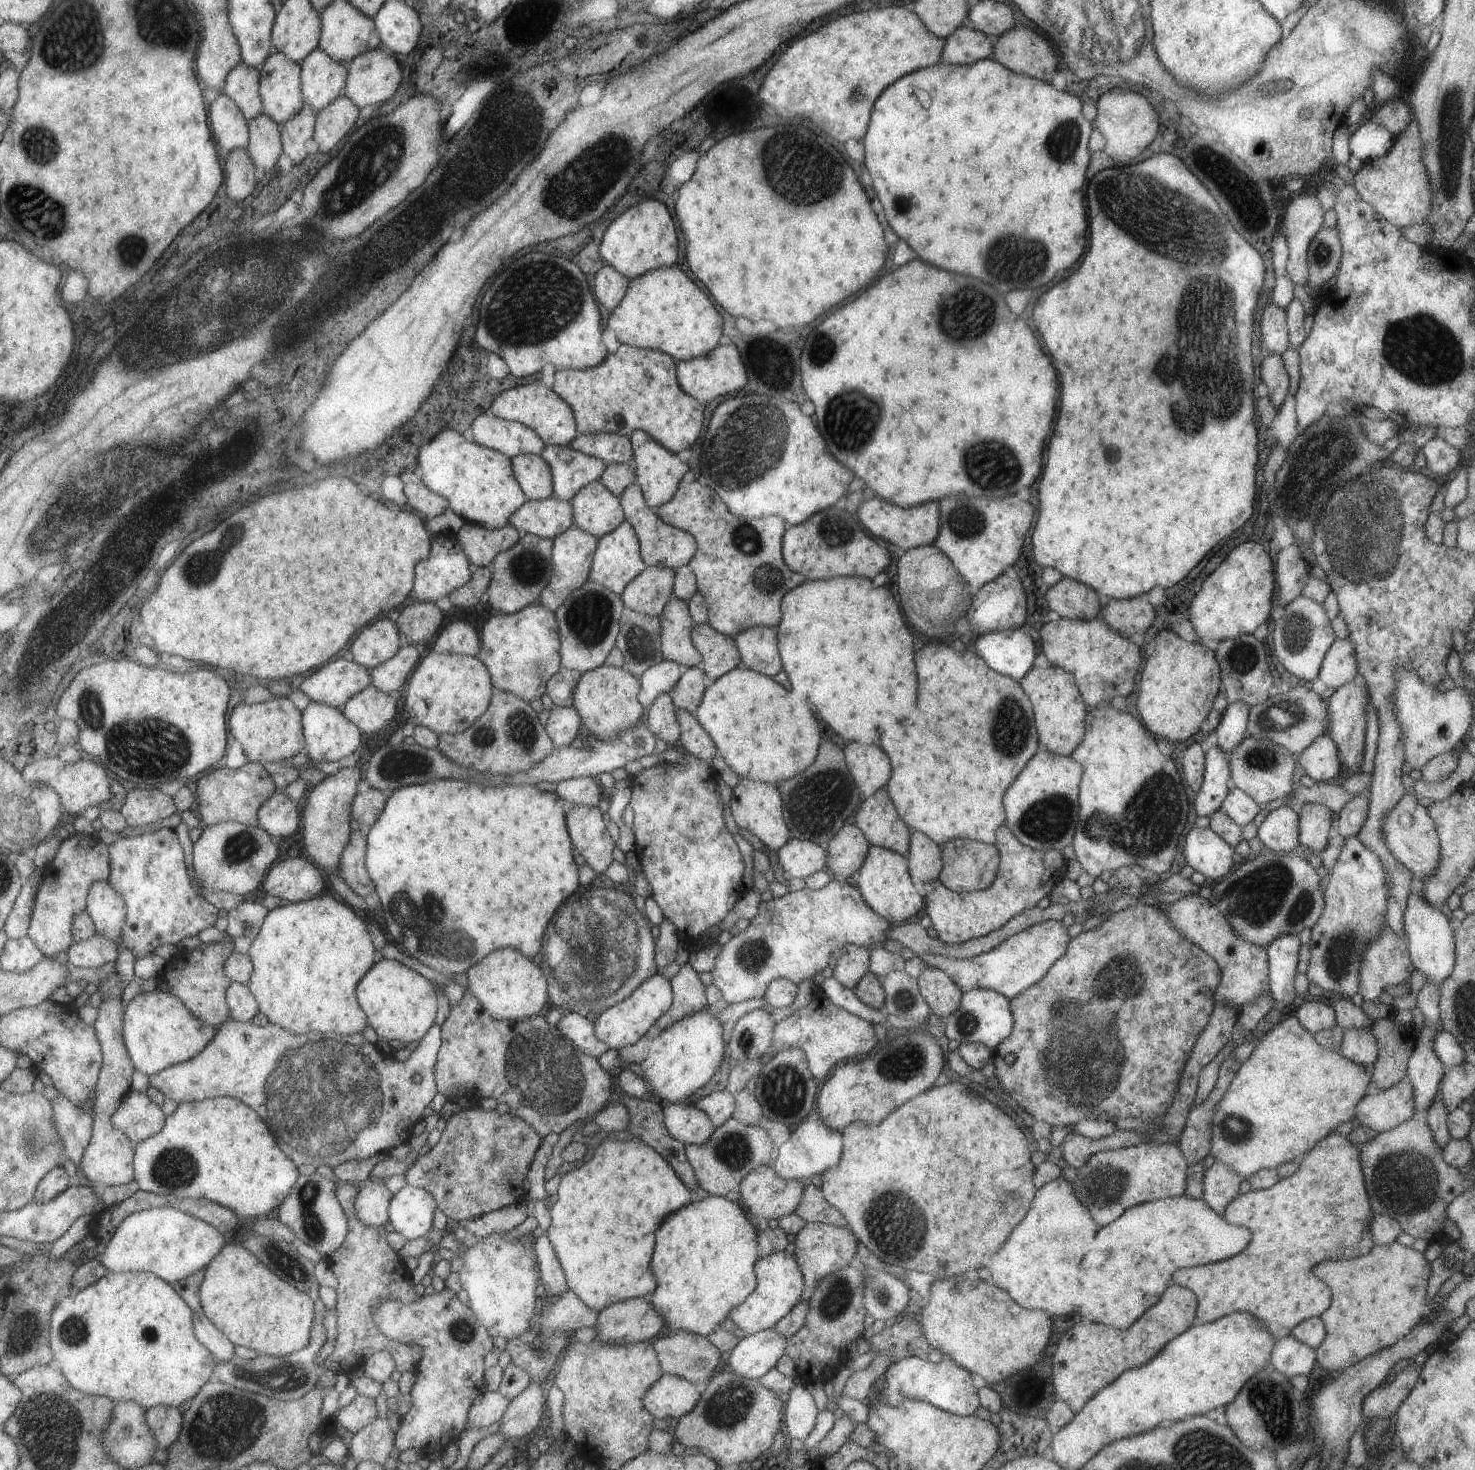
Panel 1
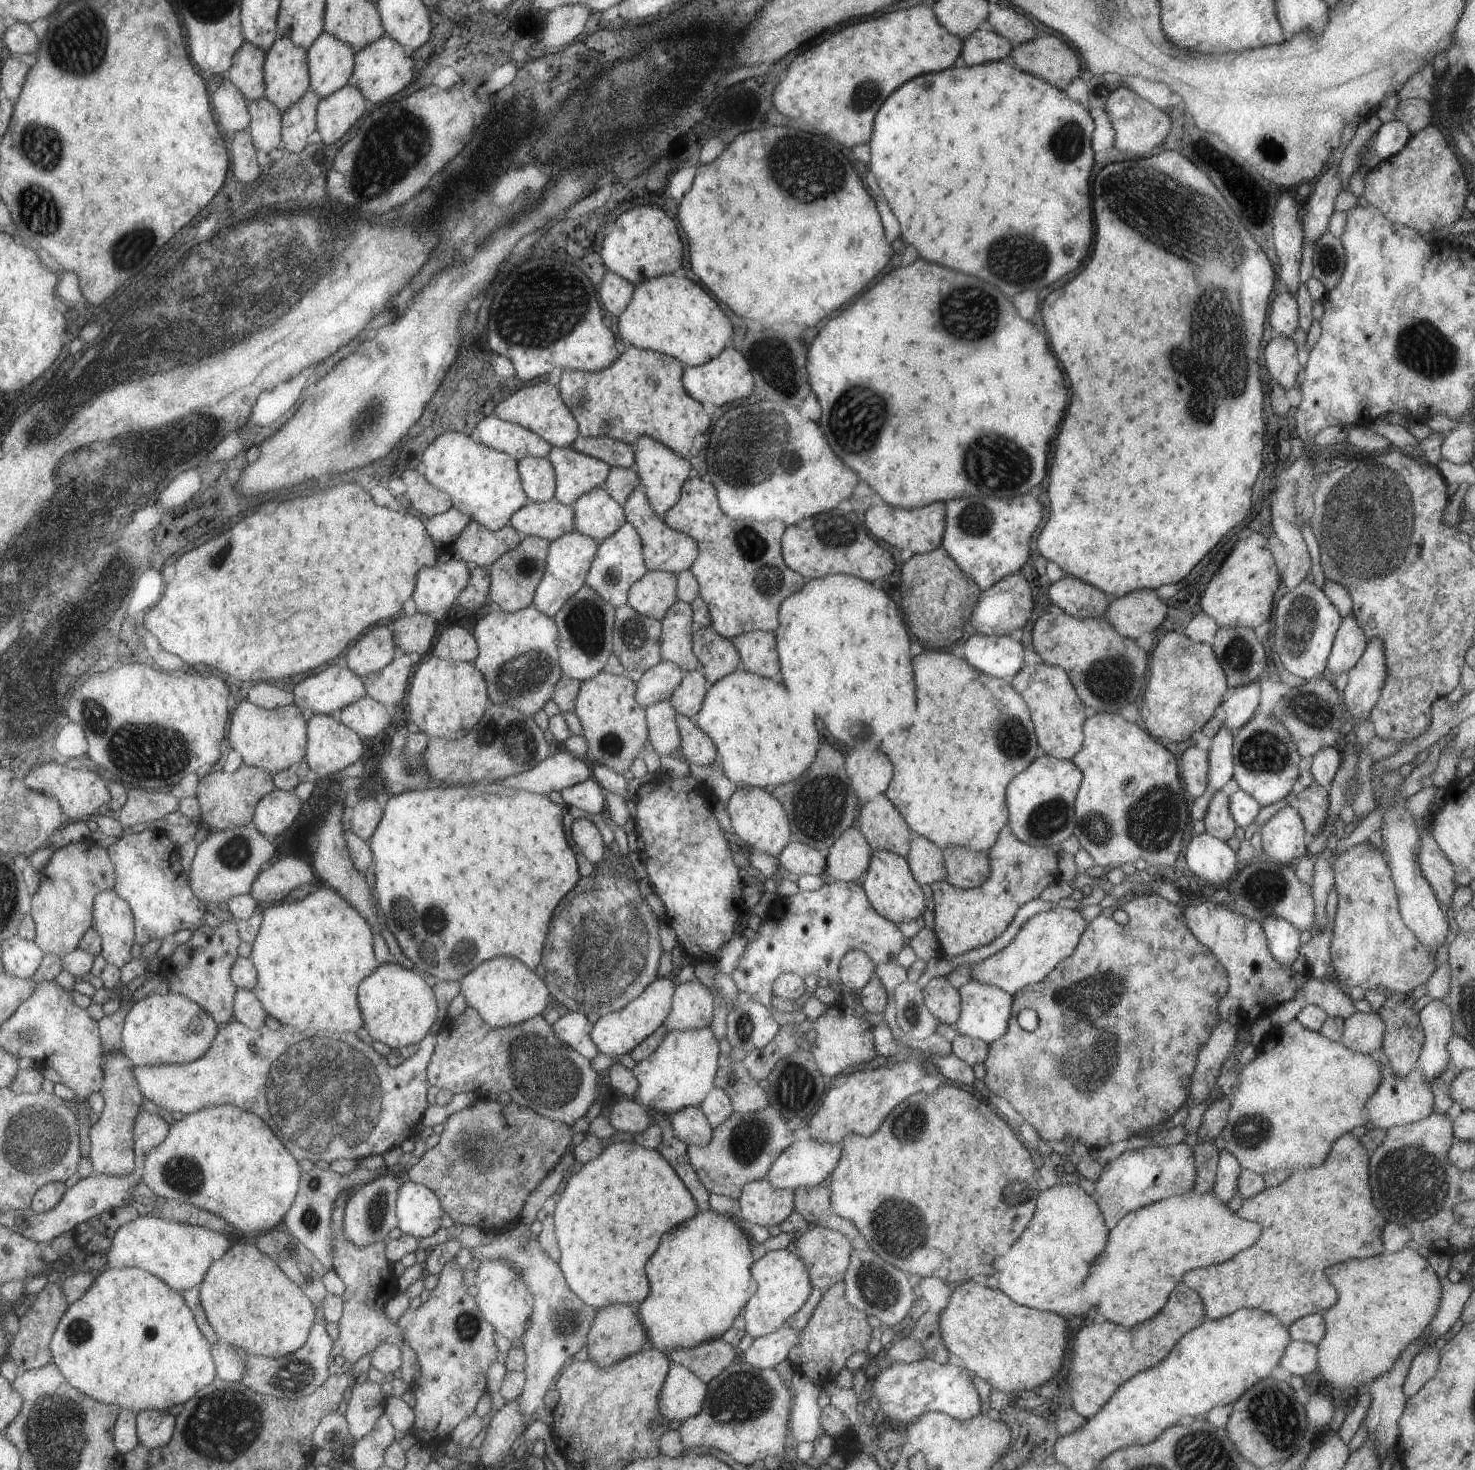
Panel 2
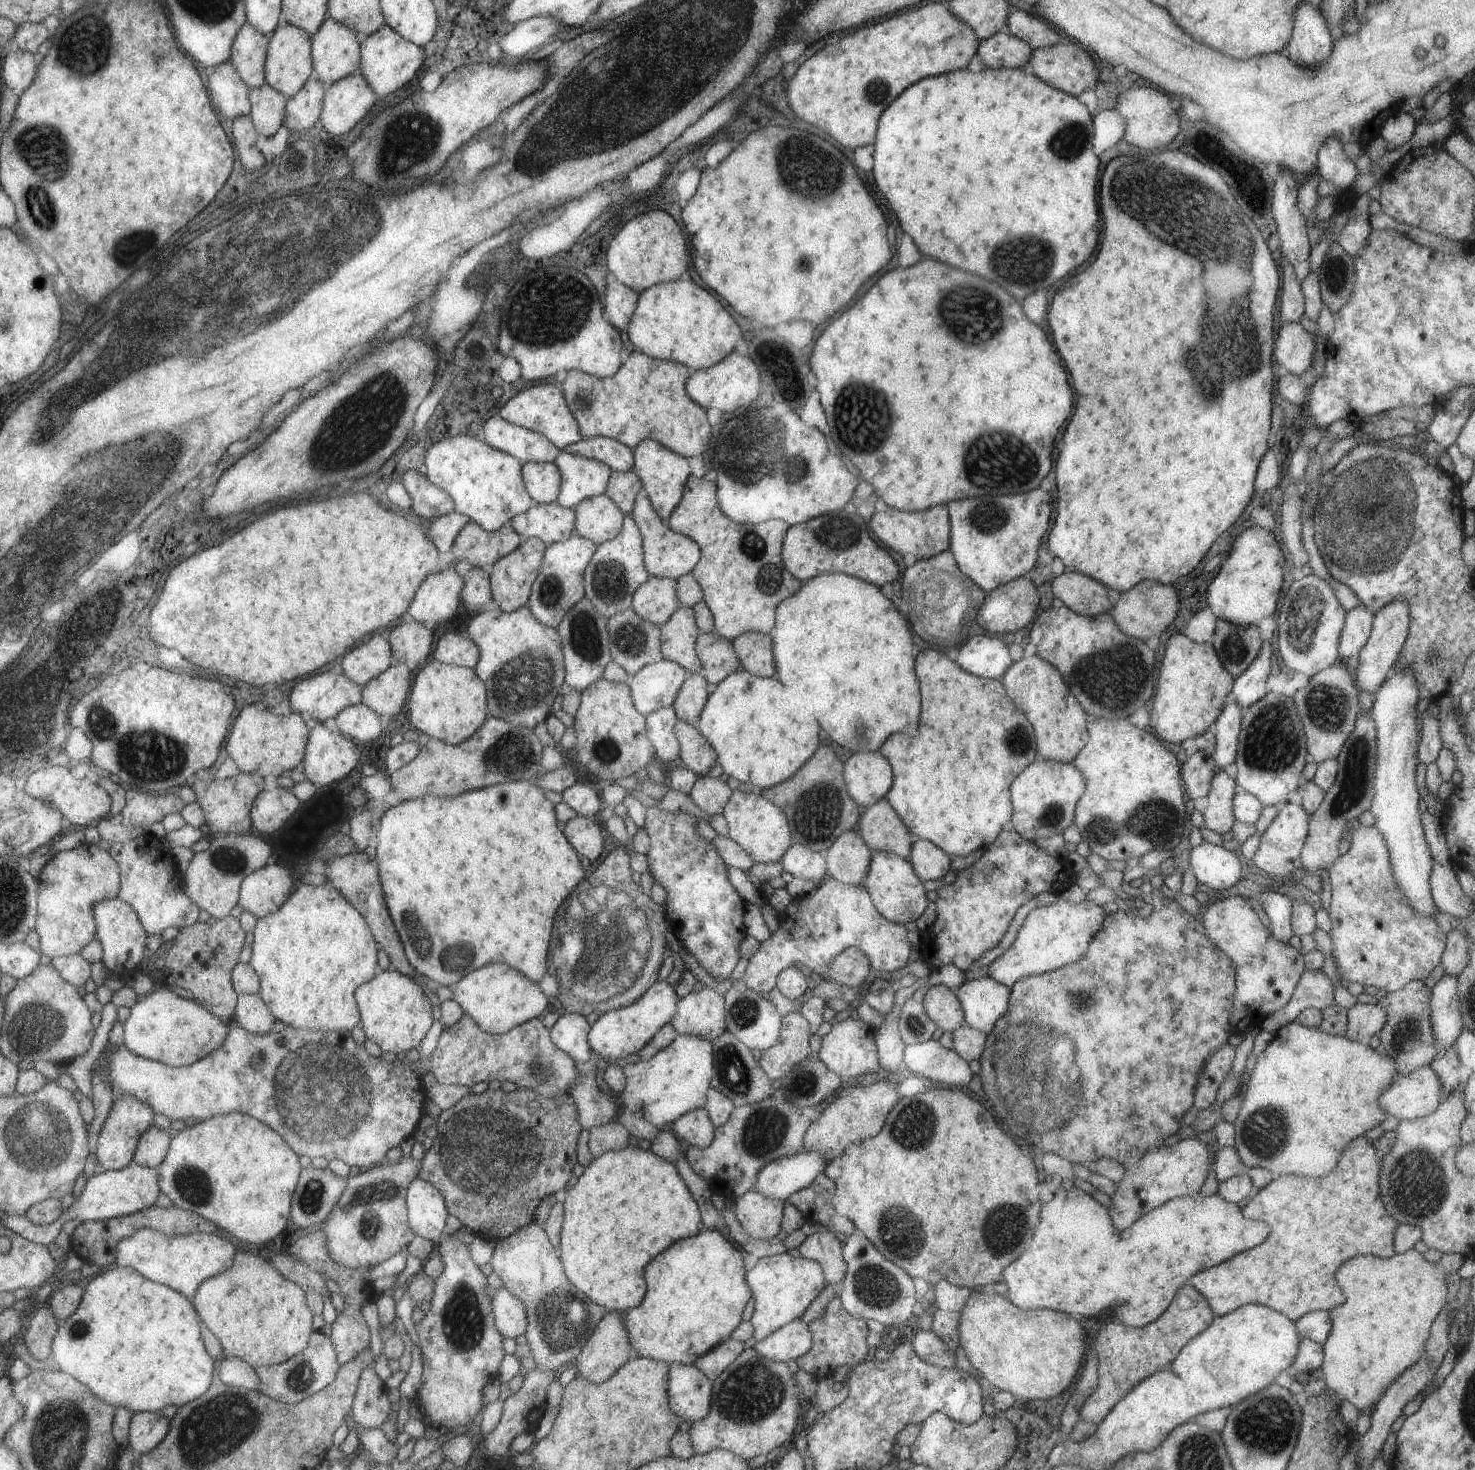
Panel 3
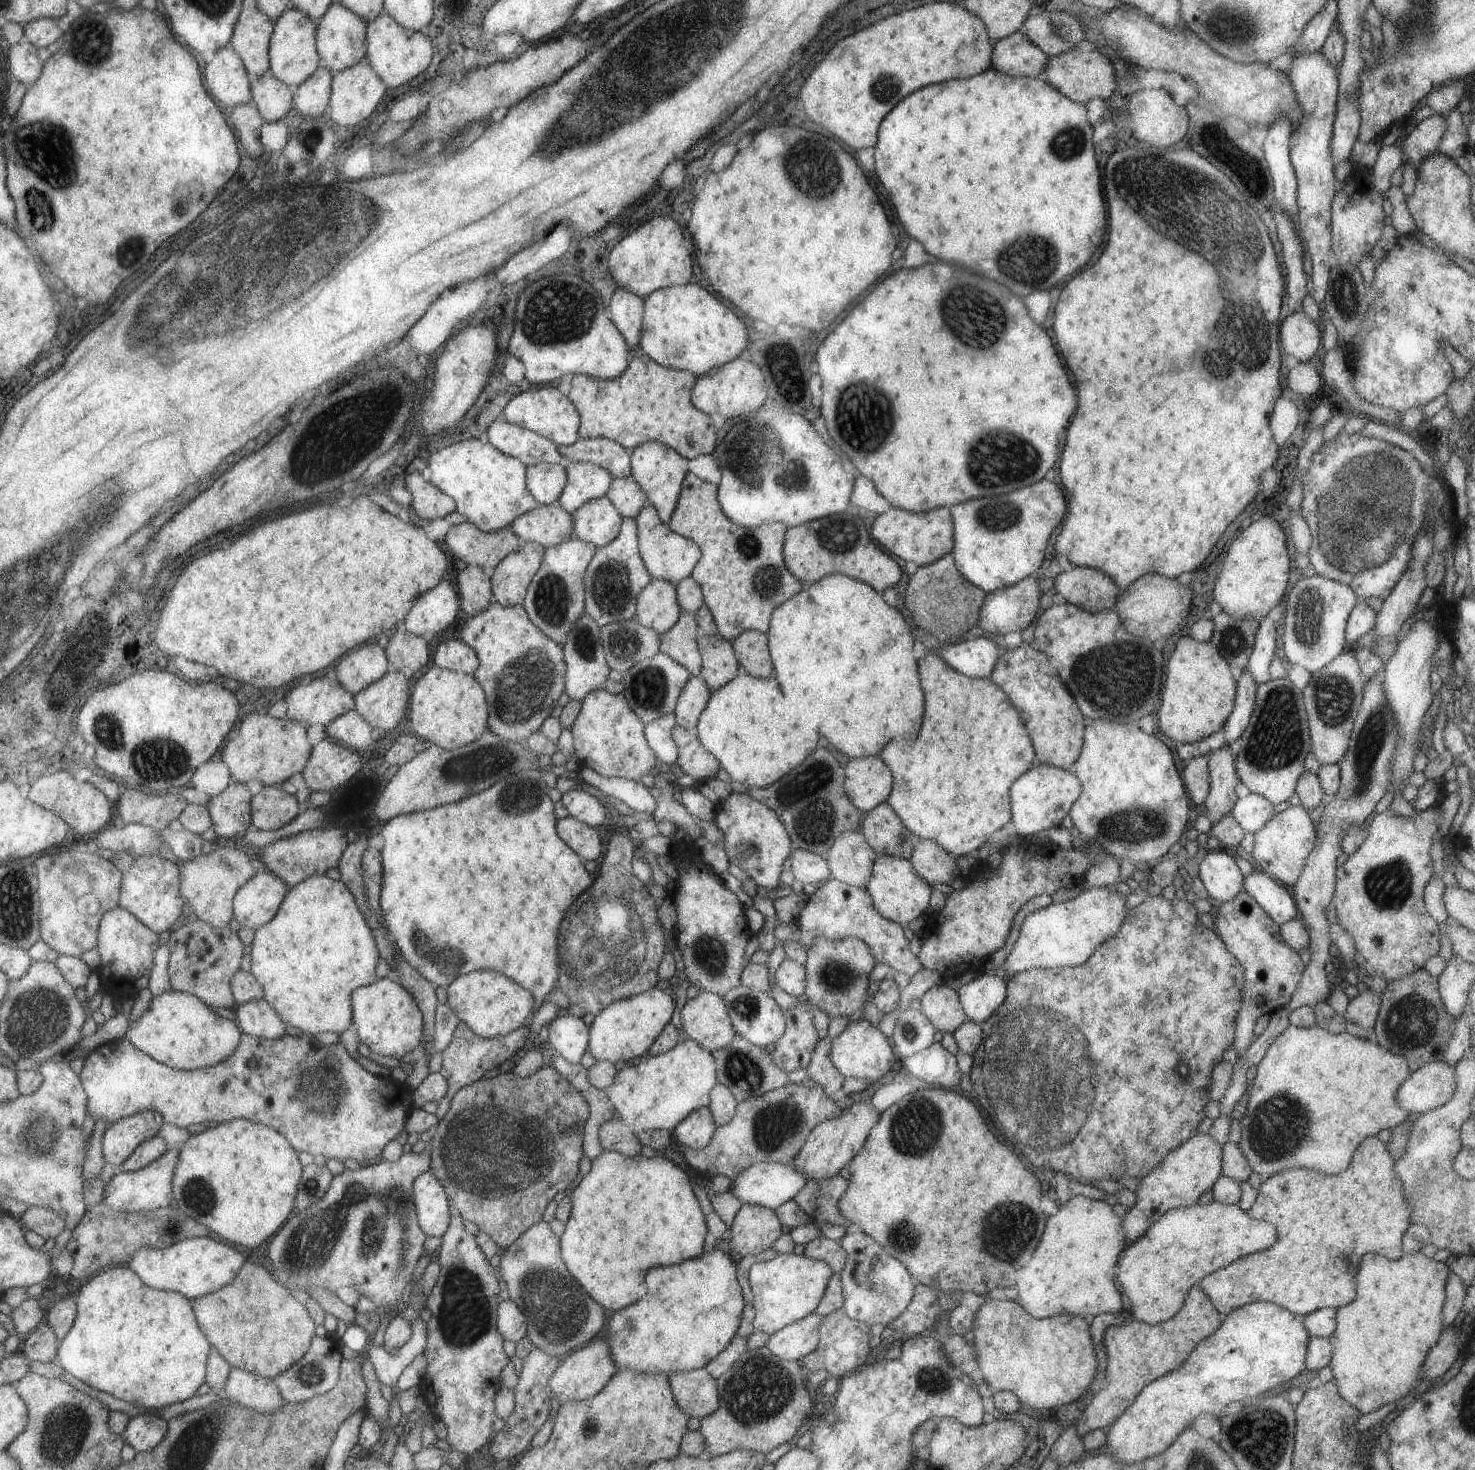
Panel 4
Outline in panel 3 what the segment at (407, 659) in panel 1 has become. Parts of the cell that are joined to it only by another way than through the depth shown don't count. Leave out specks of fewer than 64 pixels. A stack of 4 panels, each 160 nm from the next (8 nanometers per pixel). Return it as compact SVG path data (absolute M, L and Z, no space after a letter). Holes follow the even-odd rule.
M397 663L371 678L361 688L361 703L388 723L389 719L401 712L407 692L411 686L411 667Z

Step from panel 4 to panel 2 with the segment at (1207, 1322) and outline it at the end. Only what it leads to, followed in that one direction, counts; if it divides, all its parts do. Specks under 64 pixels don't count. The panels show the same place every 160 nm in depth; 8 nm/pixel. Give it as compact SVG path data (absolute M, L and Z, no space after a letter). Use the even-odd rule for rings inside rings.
M1178 1283L1171 1290L1167 1304L1150 1320L1131 1328L1121 1328L1111 1322L1099 1322L1081 1328L1070 1338L1073 1344L1069 1354L1071 1366L1067 1372L1067 1392L1071 1409L1083 1419L1093 1418L1125 1380L1147 1368L1157 1366L1185 1332L1206 1321L1199 1296L1184 1283Z

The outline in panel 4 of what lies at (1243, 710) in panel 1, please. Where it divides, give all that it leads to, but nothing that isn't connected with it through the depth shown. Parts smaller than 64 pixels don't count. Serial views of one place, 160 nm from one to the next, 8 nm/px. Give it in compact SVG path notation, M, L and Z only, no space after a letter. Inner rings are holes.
M1269 616L1261 618L1258 622L1258 630L1254 640L1253 651L1248 658L1245 670L1251 674L1253 684L1259 686L1269 680L1268 667L1277 650L1275 640L1275 624Z

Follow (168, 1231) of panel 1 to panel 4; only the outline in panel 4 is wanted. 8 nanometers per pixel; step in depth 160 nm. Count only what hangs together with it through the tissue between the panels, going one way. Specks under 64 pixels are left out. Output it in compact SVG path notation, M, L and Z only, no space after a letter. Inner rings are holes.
M192 1237L159 1249L141 1246L129 1257L126 1267L135 1271L146 1286L172 1291L193 1300L233 1282L235 1274L243 1266L243 1260L243 1254L227 1244L207 1237Z

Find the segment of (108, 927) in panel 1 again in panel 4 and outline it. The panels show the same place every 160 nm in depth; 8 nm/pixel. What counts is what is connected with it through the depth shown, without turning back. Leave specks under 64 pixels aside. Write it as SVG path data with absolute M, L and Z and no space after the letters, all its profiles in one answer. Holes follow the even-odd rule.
M119 905L109 910L100 925L98 948L104 960L102 966L107 966L113 974L113 978L119 979L118 981L107 982L107 988L117 990L119 996L128 996L130 992L133 994L135 987L141 988L141 982L145 979L145 976L149 979L153 967L153 954L156 954L159 946L158 934L144 926L131 912L120 908ZM111 984L117 984L118 986L111 986ZM125 984L128 984L128 986Z

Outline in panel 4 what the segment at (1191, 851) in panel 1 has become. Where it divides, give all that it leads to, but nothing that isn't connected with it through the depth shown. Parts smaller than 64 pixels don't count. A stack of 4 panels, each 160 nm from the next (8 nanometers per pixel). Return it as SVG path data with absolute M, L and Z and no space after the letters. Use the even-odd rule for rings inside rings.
M1224 850L1207 851L1199 863L1198 878L1214 904L1228 902L1244 891L1243 880L1233 857Z

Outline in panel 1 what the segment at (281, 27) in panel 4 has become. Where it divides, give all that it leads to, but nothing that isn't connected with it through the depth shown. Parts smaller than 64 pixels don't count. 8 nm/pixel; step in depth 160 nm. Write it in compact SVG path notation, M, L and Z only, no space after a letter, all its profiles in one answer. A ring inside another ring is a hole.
M273 50L257 69L262 112L281 125L303 106L300 66Z

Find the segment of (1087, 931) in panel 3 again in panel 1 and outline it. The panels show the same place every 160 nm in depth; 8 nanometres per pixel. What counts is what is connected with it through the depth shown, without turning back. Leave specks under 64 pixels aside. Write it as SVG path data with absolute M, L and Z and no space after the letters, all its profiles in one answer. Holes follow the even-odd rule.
M1045 919L1013 934L988 952L971 958L952 959L941 954L923 954L918 958L928 967L948 974L962 993L974 988L991 989L1010 999L1045 976L1053 962L1065 954L1069 939L1061 920Z

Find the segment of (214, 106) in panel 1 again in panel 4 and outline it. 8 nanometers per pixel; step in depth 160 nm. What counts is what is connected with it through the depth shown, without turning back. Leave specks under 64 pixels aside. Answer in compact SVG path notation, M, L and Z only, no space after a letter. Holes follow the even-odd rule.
M227 43L207 56L203 68L204 87L223 108L234 107L252 100L248 75L241 58Z

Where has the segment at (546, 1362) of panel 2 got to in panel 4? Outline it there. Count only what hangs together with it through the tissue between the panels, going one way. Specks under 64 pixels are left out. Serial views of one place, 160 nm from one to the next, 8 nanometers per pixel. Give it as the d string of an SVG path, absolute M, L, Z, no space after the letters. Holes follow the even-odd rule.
M537 1222L501 1250L497 1274L506 1285L509 1299L522 1311L526 1322L526 1338L547 1355L562 1358L570 1352L590 1343L603 1326L603 1308L594 1302L569 1274L561 1260L559 1238L553 1234L547 1222Z

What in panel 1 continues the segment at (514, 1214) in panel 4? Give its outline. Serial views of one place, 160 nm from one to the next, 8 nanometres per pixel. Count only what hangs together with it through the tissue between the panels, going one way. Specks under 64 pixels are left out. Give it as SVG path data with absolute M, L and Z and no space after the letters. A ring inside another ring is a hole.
M467 1107L462 1111L456 1112L447 1118L444 1129L440 1132L439 1140L435 1146L430 1147L424 1155L418 1157L412 1162L412 1165L404 1172L406 1184L426 1190L433 1196L436 1206L447 1218L453 1220L464 1221L473 1217L487 1214L488 1212L500 1209L501 1207L512 1205L525 1198L523 1181L525 1180L529 1165L532 1163L533 1157L539 1148L542 1136L532 1127L529 1126L522 1118L513 1116L509 1111L504 1114L497 1114L495 1109L483 1109L482 1107Z

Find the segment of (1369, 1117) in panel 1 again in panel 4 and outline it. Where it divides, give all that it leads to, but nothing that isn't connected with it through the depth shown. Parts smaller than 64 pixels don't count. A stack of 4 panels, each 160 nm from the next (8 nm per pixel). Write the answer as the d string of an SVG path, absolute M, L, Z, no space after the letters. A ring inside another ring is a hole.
M1429 1062L1410 1072L1395 1092L1395 1102L1408 1114L1425 1113L1449 1101L1455 1092L1455 1074L1449 1064Z

